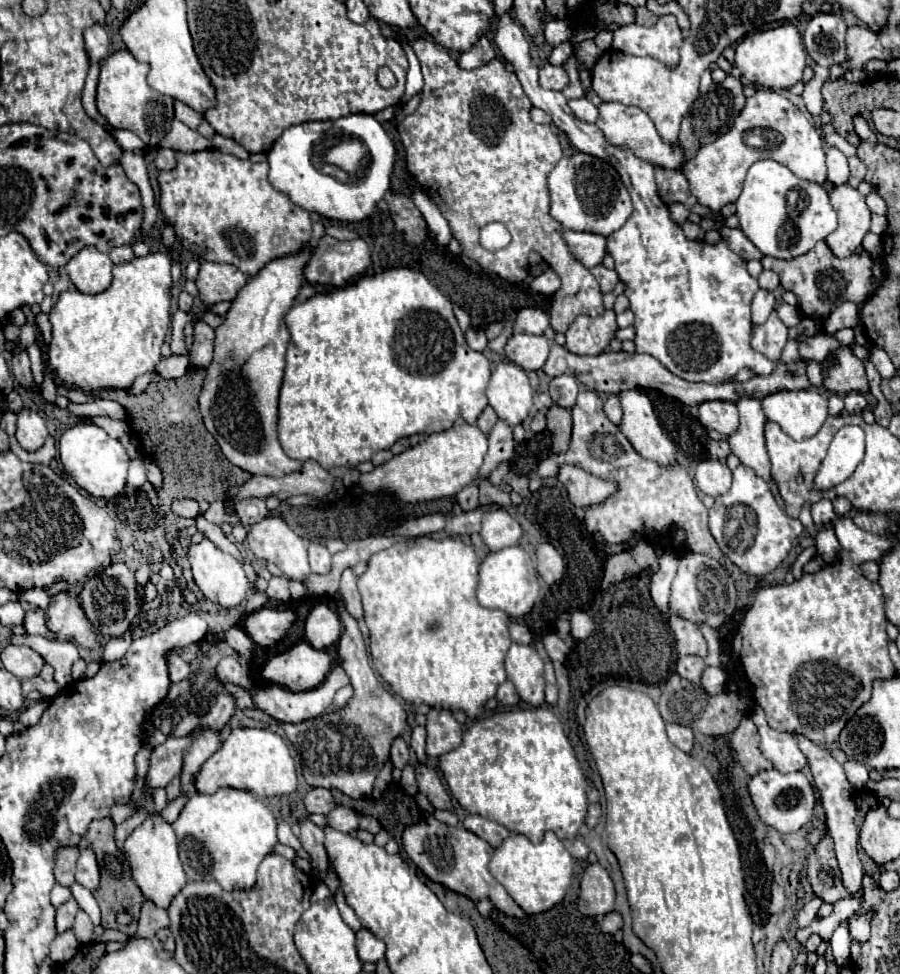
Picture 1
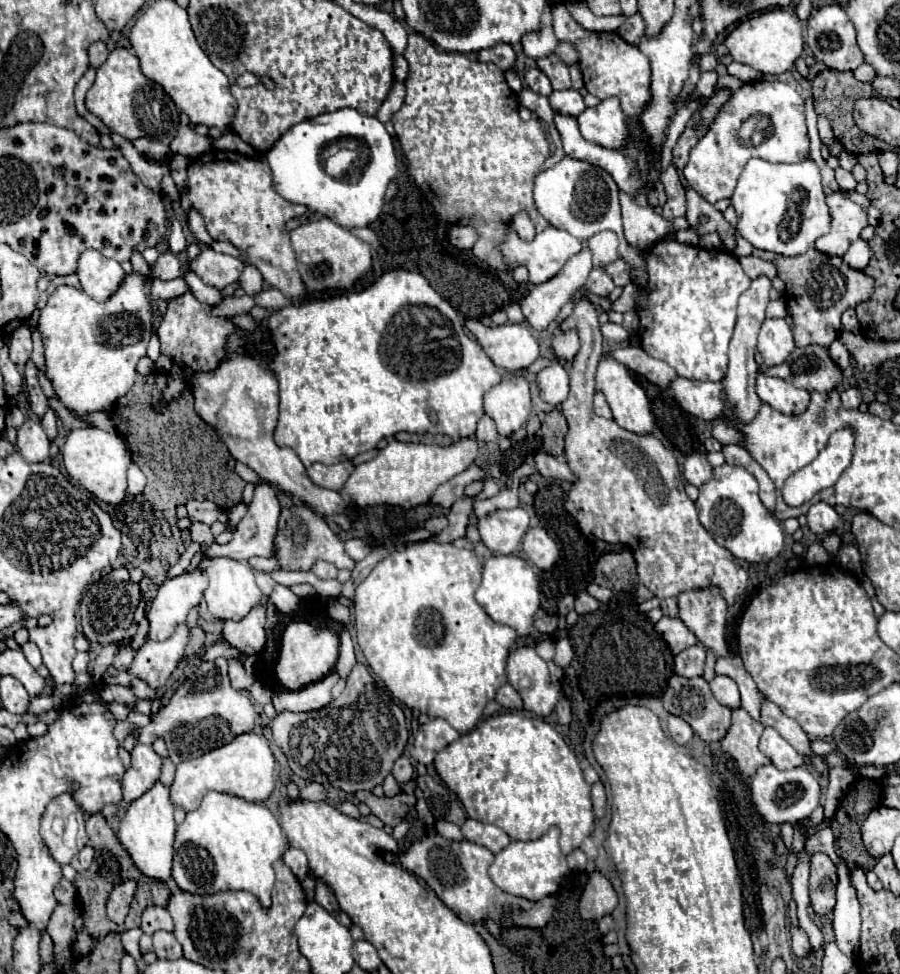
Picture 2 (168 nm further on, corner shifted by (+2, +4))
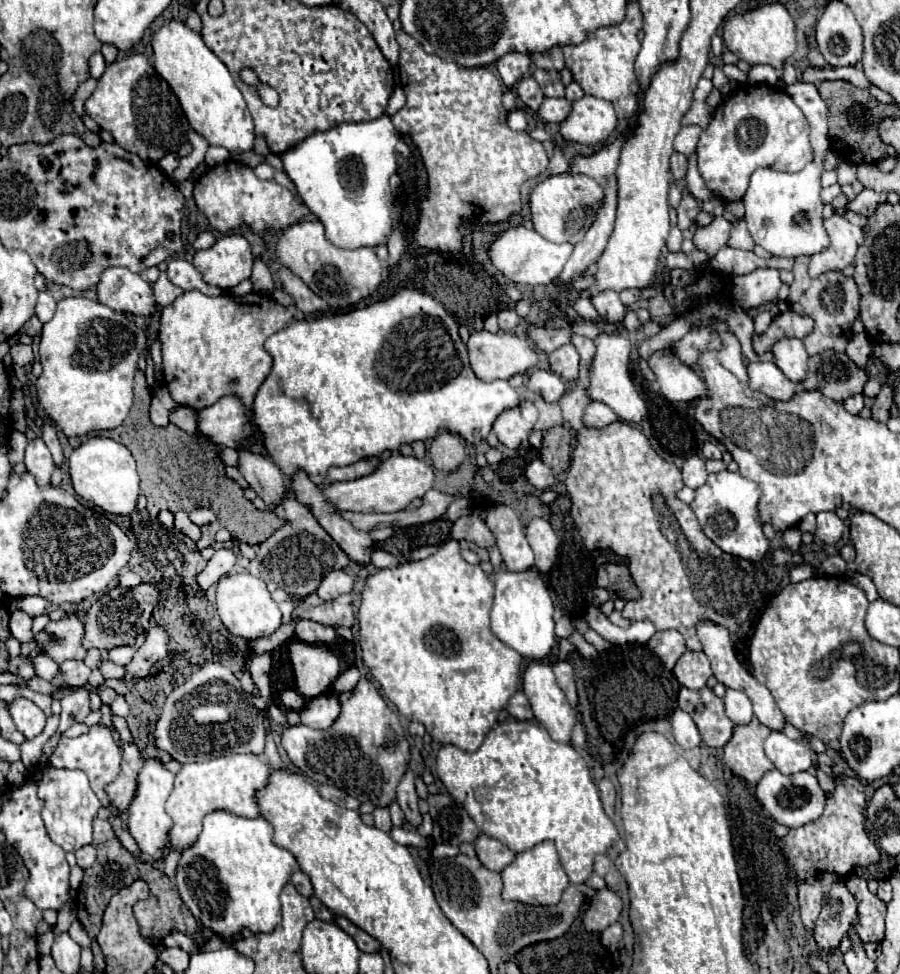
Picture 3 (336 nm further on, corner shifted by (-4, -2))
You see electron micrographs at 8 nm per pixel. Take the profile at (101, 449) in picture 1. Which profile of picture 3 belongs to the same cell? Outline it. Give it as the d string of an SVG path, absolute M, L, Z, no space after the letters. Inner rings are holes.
M91 438L73 450L69 458L69 476L75 494L87 504L99 506L111 514L131 514L137 506L139 476L131 452L111 438Z

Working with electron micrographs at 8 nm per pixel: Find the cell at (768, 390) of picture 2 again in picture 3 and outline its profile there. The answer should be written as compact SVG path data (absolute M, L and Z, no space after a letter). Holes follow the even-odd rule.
M747 362L747 374L749 386L773 400L789 400L795 394L795 384L773 362Z

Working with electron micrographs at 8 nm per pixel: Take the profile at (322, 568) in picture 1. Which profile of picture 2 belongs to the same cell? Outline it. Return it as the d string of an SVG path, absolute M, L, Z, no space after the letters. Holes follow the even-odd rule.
M317 560L311 568L311 572L317 576L317 578L335 578L337 576L337 568L325 560Z

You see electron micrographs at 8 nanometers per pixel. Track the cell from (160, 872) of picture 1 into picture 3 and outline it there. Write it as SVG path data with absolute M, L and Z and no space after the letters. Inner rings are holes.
M145 758L145 764L137 776L137 790L135 790L133 802L129 806L129 832L137 840L141 852L155 860L163 860L165 852L169 848L167 836L169 836L169 828L171 828L171 818L165 812L165 802L171 792L173 780L175 780L175 774L171 774L161 760Z

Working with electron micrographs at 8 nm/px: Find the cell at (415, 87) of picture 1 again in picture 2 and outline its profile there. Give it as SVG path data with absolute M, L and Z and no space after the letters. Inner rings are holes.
M403 54L395 56L395 70L393 70L393 74L395 74L395 80L399 80L399 82L405 82L409 78L409 62L405 60Z

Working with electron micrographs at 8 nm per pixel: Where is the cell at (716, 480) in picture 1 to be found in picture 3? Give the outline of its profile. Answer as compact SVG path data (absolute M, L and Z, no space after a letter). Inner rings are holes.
M697 454L687 458L687 462L683 464L681 468L681 474L683 474L683 482L685 486L689 488L699 488L705 484L707 480L707 472L705 472L705 460L699 458Z

